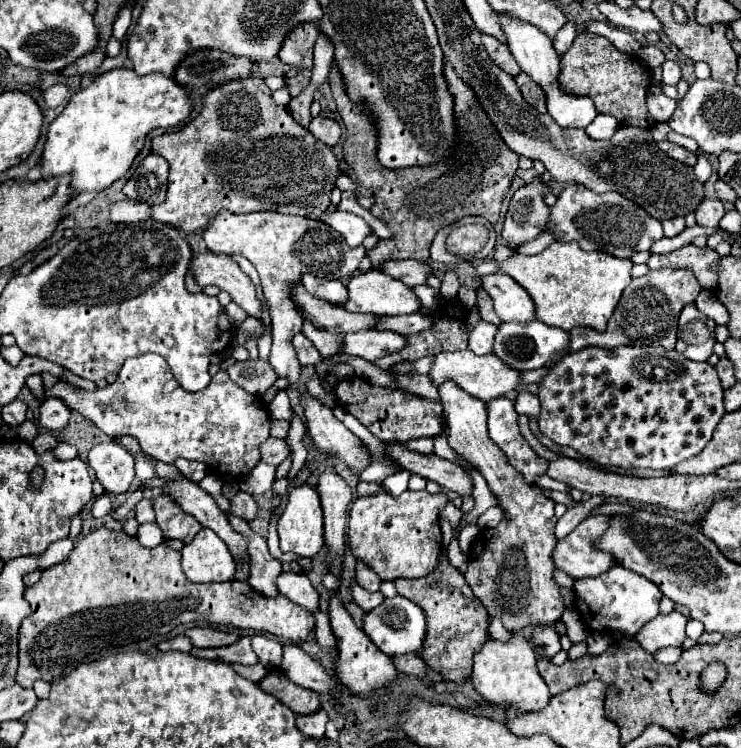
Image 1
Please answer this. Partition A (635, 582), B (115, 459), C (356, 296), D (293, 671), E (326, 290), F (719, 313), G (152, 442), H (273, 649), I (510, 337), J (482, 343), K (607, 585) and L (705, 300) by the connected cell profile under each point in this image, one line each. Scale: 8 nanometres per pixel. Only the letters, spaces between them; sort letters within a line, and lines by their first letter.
A K
B
C
D
E
F L
G
H
I
J

